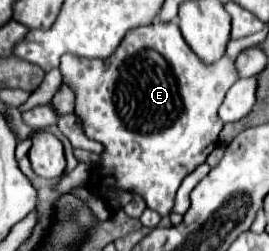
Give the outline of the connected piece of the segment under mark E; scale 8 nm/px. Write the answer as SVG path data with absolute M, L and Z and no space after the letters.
M160 21L130 29L108 59L84 59L70 55L70 61L60 61L62 79L76 93L76 115L82 119L86 137L106 145L106 151L100 155L102 165L92 171L88 189L96 197L102 197L112 211L116 211L118 205L110 199L110 189L118 187L122 191L138 193L150 209L160 215L168 215L182 179L202 165L218 145L218 133L224 125L218 117L218 107L222 105L226 91L238 81L234 71L234 61L228 57L222 57L216 65L206 65L188 47L176 23Z

